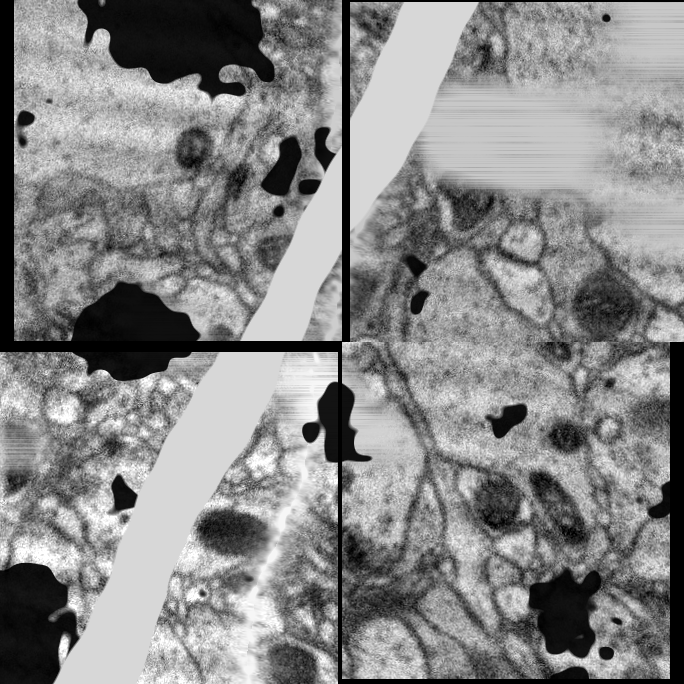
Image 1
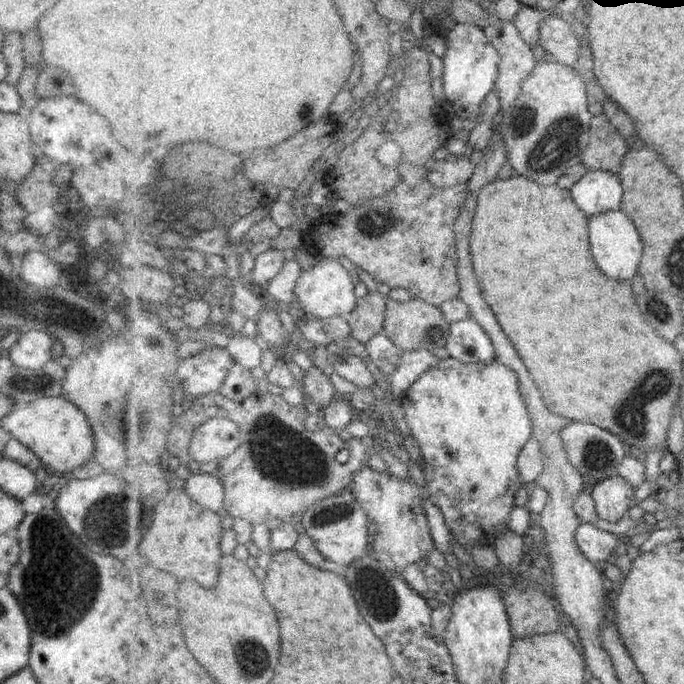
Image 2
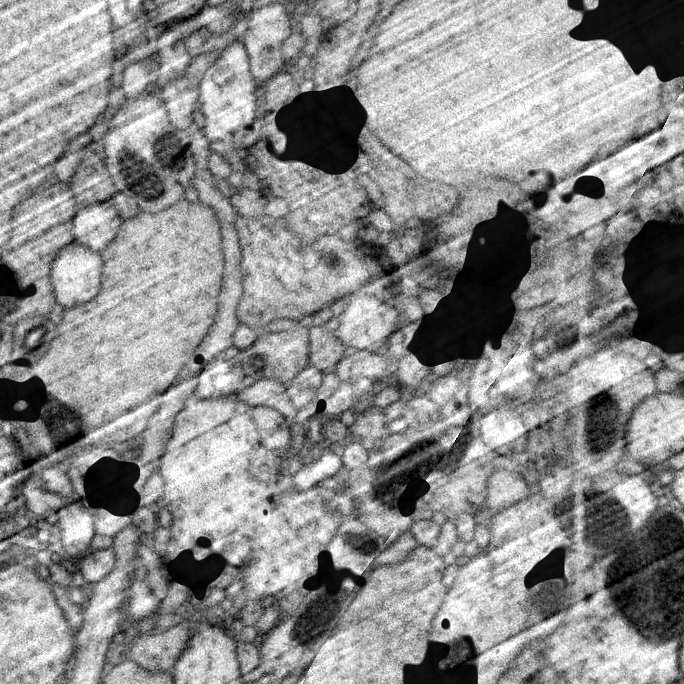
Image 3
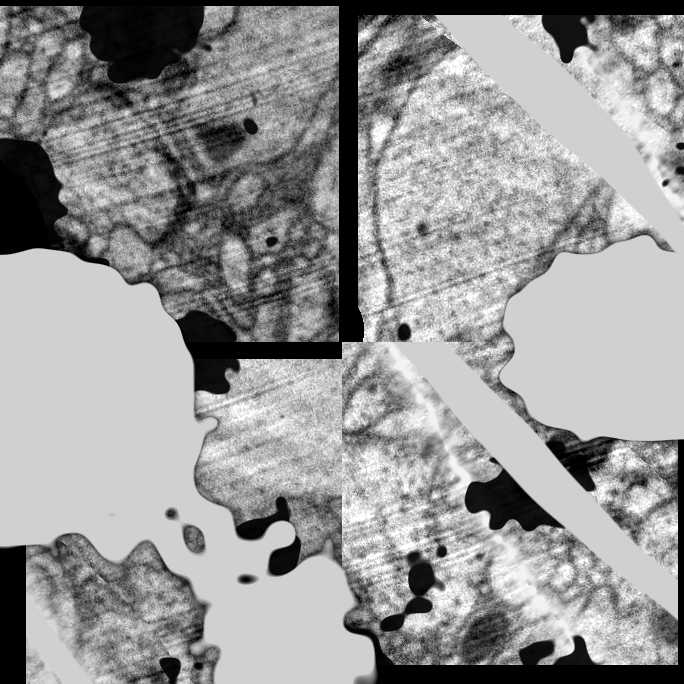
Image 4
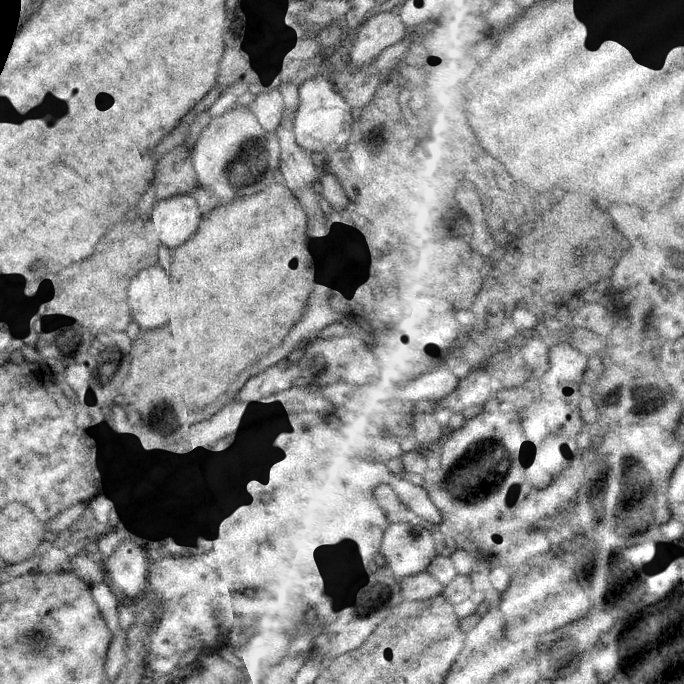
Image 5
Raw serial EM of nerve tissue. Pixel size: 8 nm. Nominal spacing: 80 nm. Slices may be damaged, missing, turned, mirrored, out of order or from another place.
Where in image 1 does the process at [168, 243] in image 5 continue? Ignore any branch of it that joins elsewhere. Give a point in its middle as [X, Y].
[524, 241]

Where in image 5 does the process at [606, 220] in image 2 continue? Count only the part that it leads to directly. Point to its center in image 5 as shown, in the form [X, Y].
[154, 296]

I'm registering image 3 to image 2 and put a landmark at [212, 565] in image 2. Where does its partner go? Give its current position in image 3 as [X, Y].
[499, 559]

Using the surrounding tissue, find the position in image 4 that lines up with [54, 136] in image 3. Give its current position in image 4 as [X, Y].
[553, 206]

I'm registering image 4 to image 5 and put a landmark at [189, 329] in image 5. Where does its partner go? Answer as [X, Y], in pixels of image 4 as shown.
[263, 68]

